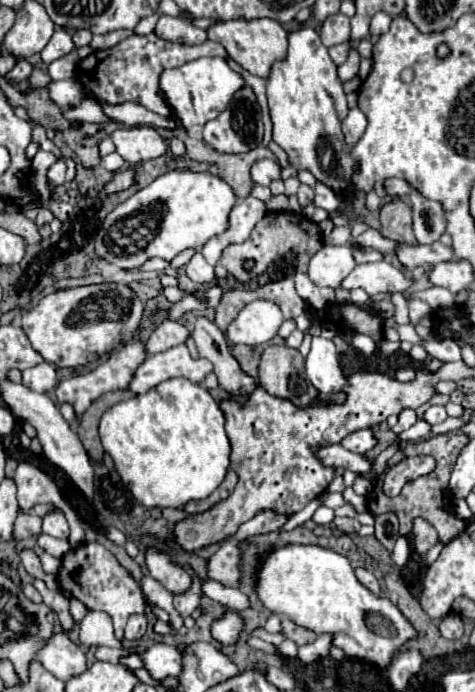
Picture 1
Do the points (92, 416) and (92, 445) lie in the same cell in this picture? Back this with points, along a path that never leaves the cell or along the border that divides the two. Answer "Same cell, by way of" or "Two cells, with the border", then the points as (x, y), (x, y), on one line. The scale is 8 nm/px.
Same cell, by way of (92, 431)

